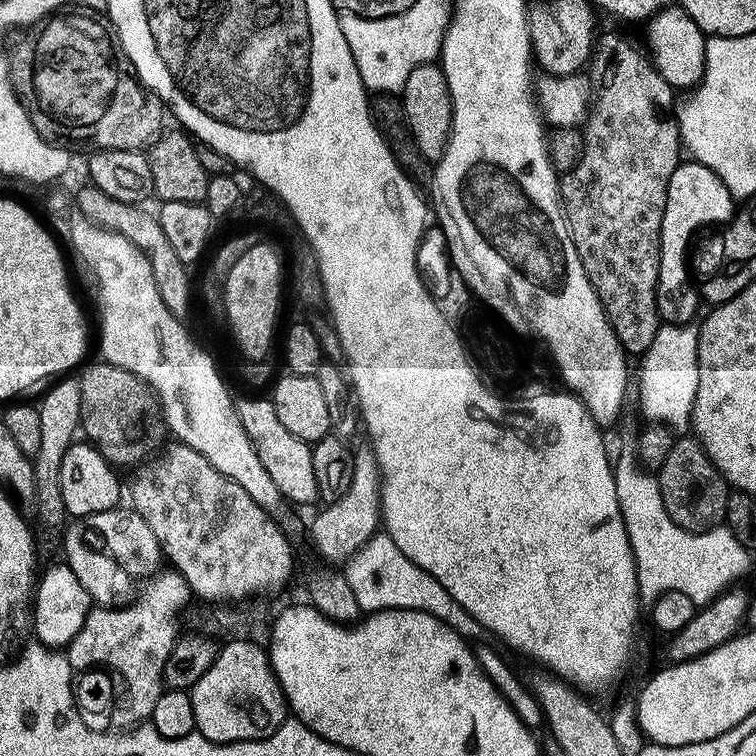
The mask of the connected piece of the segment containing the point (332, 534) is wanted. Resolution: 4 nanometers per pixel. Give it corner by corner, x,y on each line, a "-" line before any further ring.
379,479
352,480
350,490
342,494
342,498
331,501
316,516
316,521
310,524
310,540
316,547
316,552
329,565
338,566
347,562
373,535
378,532
382,524
380,510
380,490
382,484

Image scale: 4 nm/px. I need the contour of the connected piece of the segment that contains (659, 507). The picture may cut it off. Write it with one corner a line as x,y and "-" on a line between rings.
634,432
625,434
619,462
613,463
613,476
617,478
615,497
628,531
641,601
652,606
665,592
681,592
694,606
708,605
747,574
750,553
726,526
709,528
706,532
688,532
670,518
659,487
636,488
639,484
653,485
656,480
653,473
644,472
640,465
637,442

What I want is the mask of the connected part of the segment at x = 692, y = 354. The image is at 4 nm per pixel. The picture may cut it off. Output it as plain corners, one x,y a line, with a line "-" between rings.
689,322
685,325
665,323
654,336
654,342
644,353
638,382
640,408
651,423
668,427
673,433
689,431
693,400
697,394
697,340
699,325

